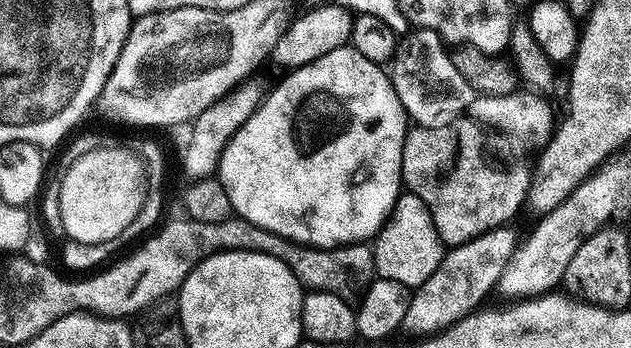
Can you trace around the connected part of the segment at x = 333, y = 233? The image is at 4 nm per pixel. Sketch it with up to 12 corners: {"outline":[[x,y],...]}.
{"outline":[[348,45],[287,71],[217,178],[306,247],[374,240],[409,118]]}

